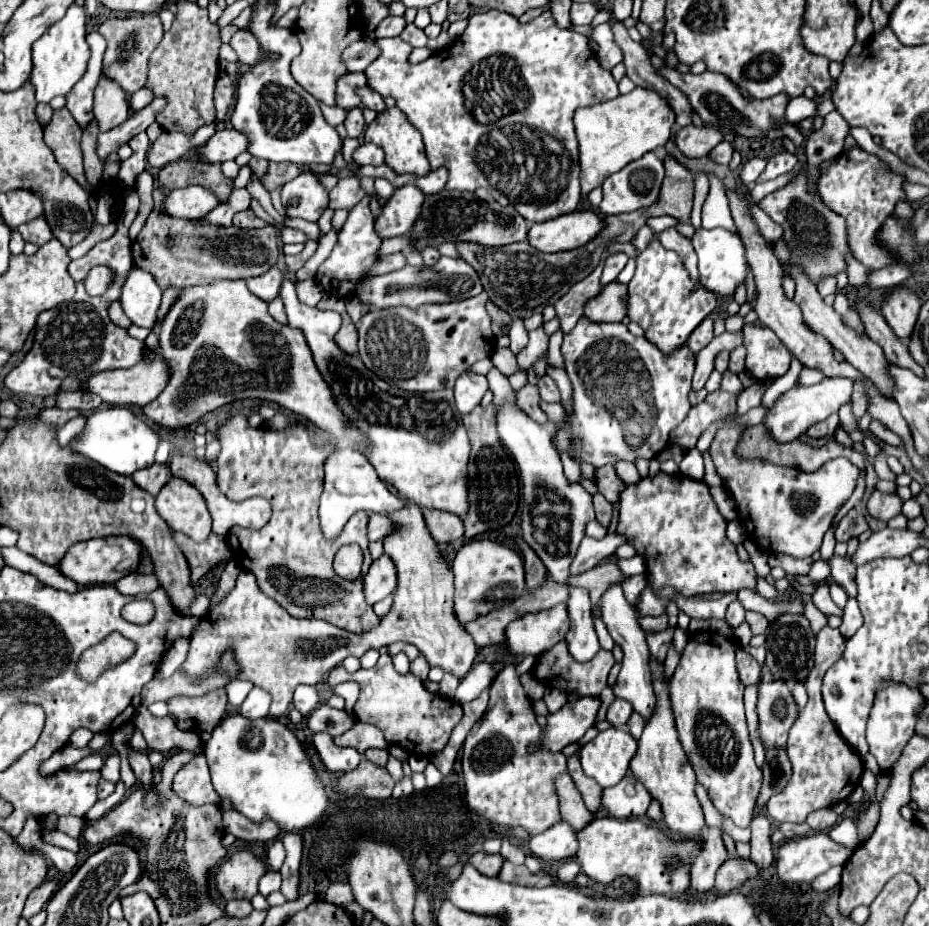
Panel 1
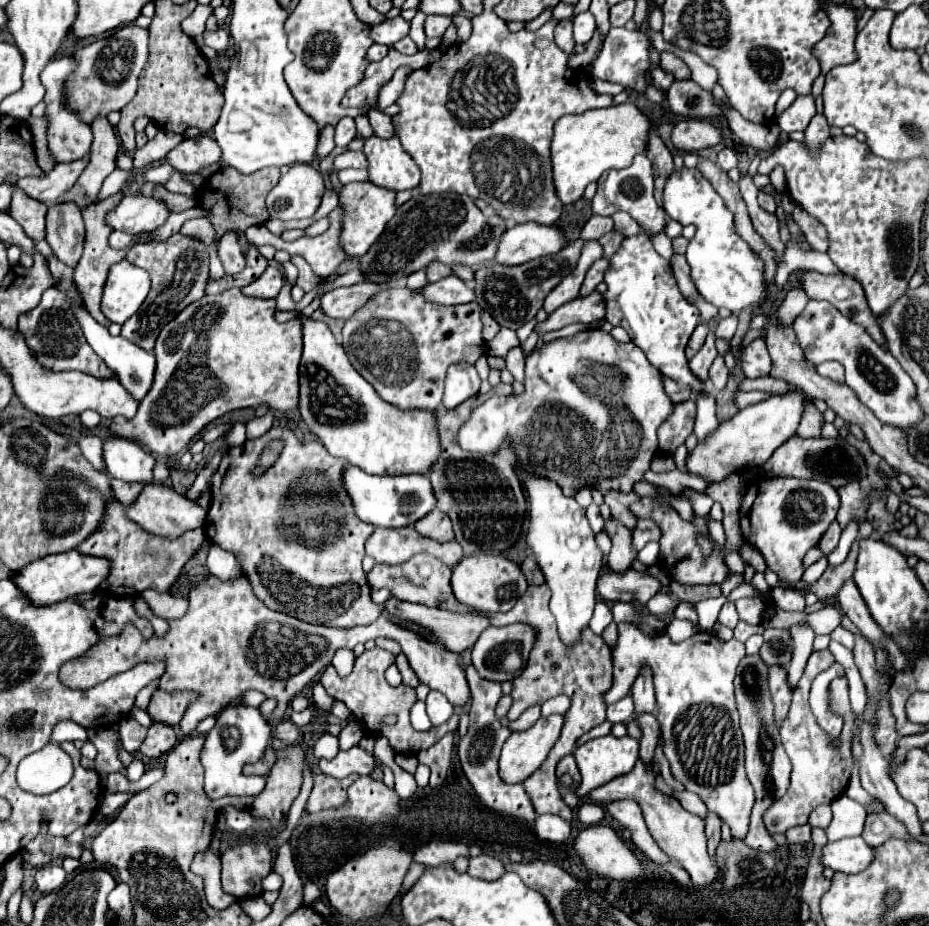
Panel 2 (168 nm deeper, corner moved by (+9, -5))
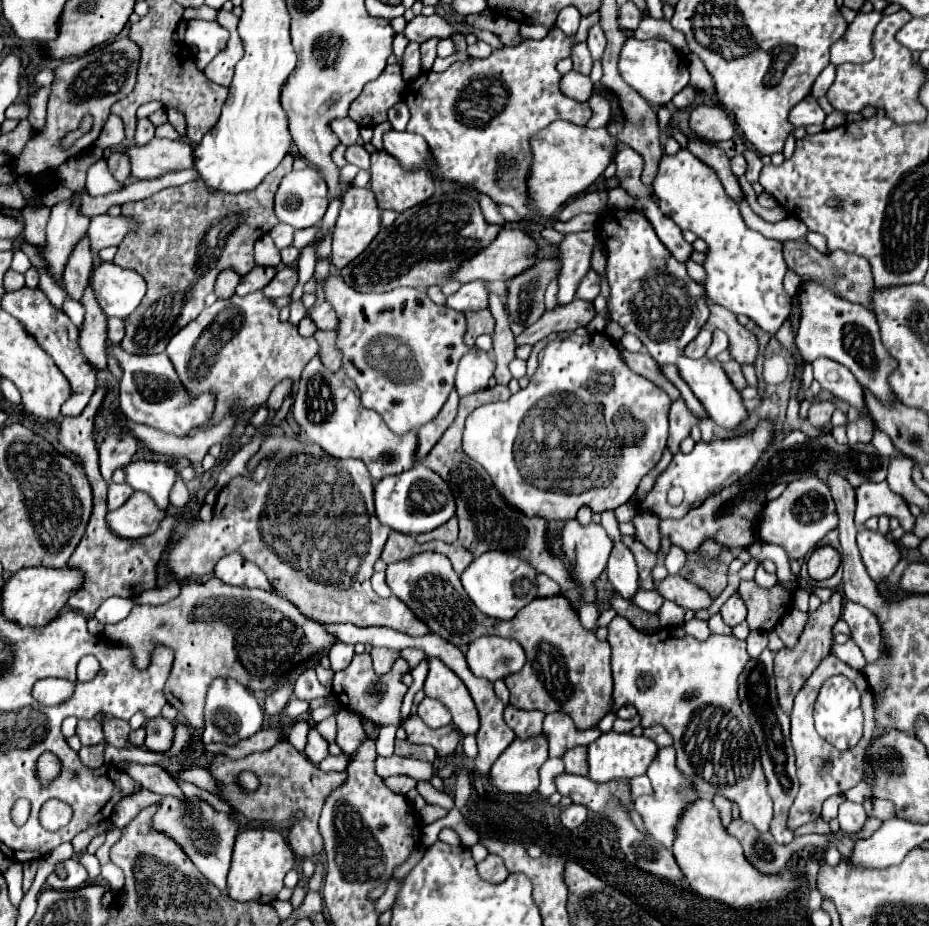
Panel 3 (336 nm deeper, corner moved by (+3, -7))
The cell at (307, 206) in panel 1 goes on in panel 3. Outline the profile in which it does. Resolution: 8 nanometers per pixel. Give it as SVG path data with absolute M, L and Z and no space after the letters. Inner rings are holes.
M308 166L284 176L276 192L274 212L280 222L300 230L316 226L322 220L328 202L330 196L322 174L314 166Z

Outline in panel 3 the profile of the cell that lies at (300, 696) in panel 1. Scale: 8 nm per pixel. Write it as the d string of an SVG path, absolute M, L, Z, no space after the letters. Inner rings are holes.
M306 670L294 684L294 696L298 700L316 700L316 698L326 698L330 696L330 690L324 688L318 678L316 678L316 672L314 670Z

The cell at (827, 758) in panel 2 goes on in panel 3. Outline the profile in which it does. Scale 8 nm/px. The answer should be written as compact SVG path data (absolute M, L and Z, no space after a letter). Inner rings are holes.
M834 654L826 656L820 666L814 670L814 674L806 680L806 684L802 686L802 690L796 694L794 700L794 710L790 714L792 718L792 726L790 726L790 738L792 738L792 746L794 746L794 754L796 754L796 766L798 766L798 780L800 780L800 792L790 808L788 814L788 830L796 830L798 826L812 822L816 818L820 818L822 812L822 804L826 798L834 796L834 794L844 794L846 790L850 790L852 786L856 786L862 778L864 778L864 770L862 770L862 756L864 756L864 748L868 744L870 734L864 734L860 744L856 744L854 748L846 750L846 752L838 752L834 750L830 744L826 744L814 730L814 720L812 720L812 710L814 710L814 702L816 702L816 694L822 686L822 682L828 676L834 674L844 674L850 682L854 682L854 686L858 688L860 696L862 696L862 710L864 710L864 720L868 724L874 724L874 708L872 708L872 690L868 686L868 682L864 680L864 674L860 670L850 668L848 664L844 664L842 660L838 660Z

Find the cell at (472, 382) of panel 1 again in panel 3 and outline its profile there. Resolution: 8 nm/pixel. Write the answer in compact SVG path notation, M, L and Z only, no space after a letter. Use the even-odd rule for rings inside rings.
M484 350L468 352L456 370L456 392L458 396L468 396L488 388L488 380L494 372L494 360Z

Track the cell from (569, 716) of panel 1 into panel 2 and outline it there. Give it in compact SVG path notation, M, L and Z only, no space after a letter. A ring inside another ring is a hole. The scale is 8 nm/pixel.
M564 716L540 718L534 726L522 732L512 732L502 746L500 778L508 784L522 784L540 764L560 736Z

